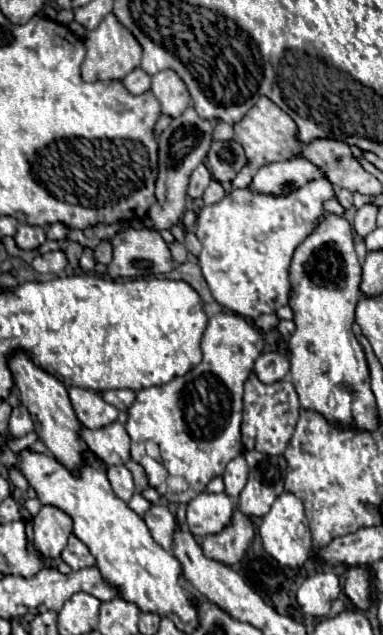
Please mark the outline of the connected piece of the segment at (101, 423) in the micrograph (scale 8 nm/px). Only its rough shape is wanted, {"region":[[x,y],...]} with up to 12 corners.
{"region":[[72,386],[68,394],[86,428],[118,420],[118,408],[98,392]]}

